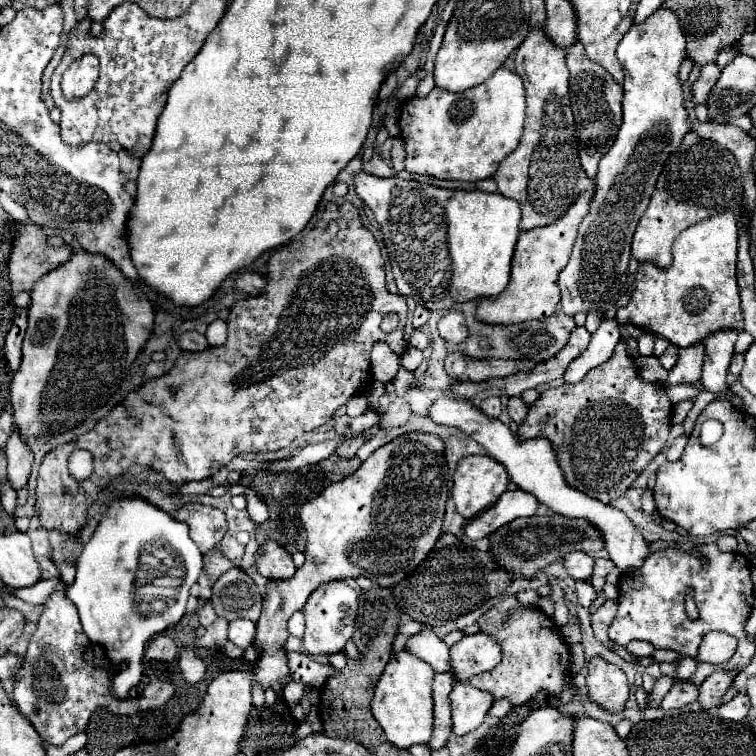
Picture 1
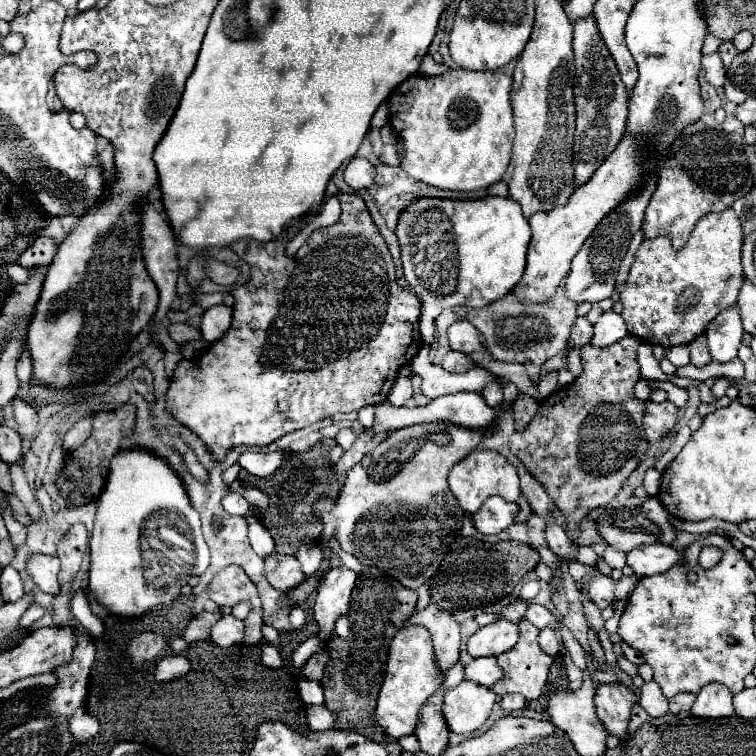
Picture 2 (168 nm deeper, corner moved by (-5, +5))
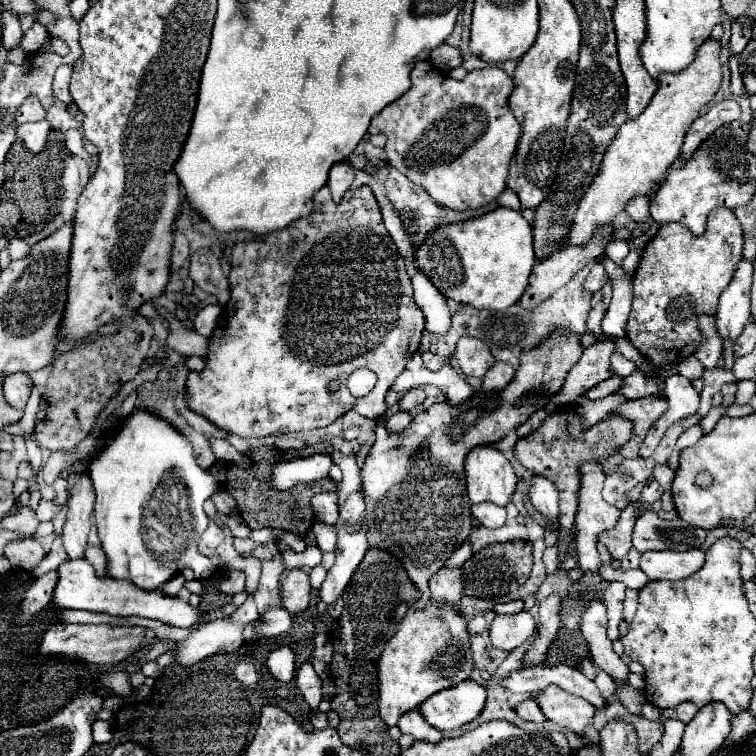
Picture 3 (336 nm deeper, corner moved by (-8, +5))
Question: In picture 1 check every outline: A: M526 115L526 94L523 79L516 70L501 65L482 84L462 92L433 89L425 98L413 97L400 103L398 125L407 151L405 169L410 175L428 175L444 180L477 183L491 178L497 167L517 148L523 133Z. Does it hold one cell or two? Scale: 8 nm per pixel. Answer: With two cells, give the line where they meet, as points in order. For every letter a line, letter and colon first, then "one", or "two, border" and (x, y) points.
A: one

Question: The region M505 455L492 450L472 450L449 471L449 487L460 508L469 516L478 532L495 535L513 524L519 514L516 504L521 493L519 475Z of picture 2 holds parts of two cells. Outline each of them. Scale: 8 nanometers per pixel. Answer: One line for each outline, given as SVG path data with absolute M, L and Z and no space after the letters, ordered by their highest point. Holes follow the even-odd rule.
M472 450L467 457L456 463L449 471L449 487L456 496L460 508L470 516L480 509L488 497L499 496L505 501L515 502L521 493L519 475L505 455L492 450Z
M499 496L488 497L480 509L469 516L469 520L478 532L495 535L513 524L519 514L518 506L516 502L505 501Z

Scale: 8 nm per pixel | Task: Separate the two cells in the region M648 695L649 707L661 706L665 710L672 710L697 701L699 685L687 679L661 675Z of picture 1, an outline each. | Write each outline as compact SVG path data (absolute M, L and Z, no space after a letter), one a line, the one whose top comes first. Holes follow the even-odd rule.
M662 676L657 679L657 683L655 684L652 692L648 693L648 706L655 708L661 705L661 701L665 694L667 694L668 690L671 689L671 685L673 685L674 678L671 676Z
M675 677L671 689L663 697L660 706L665 710L681 708L697 701L698 696L699 685L690 680Z

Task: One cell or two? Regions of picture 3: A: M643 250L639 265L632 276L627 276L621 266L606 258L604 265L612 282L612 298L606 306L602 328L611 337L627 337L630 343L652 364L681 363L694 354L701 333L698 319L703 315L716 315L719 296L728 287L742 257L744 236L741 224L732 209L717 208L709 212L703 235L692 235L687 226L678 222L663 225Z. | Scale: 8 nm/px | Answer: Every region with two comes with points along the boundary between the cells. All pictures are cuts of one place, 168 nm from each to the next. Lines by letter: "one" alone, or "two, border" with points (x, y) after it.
A: two, border (632, 276), (631, 305), (624, 327), (626, 336)

